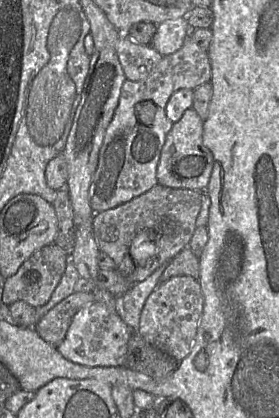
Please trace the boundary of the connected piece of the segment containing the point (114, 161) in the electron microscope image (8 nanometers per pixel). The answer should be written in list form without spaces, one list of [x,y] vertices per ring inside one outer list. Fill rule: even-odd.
[[[189,30],[183,46],[164,56],[146,79],[124,81],[115,113],[105,131],[89,188],[89,203],[94,213],[113,209],[158,184],[157,166],[161,150],[173,126],[166,116],[167,102],[175,91],[193,90],[204,83],[210,83],[210,80],[209,55],[191,39]]]

